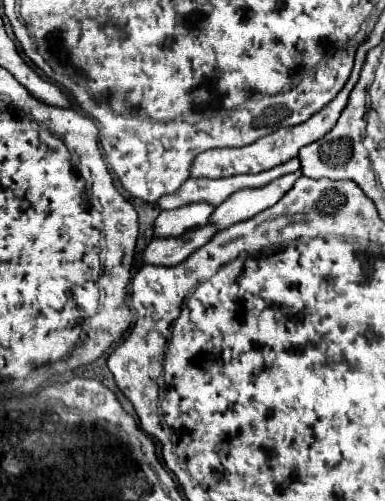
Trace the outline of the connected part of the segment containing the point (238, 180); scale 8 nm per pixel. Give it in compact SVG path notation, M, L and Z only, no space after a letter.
M295 157L295 159L289 159L289 161L269 169L269 171L261 171L255 175L233 175L233 177L223 177L223 179L205 179L205 177L193 179L191 177L179 187L177 193L161 197L157 203L165 211L177 209L177 207L183 207L189 203L209 203L209 205L217 207L235 191L241 191L247 187L263 187L281 175L297 171L299 167L301 167L299 159Z

